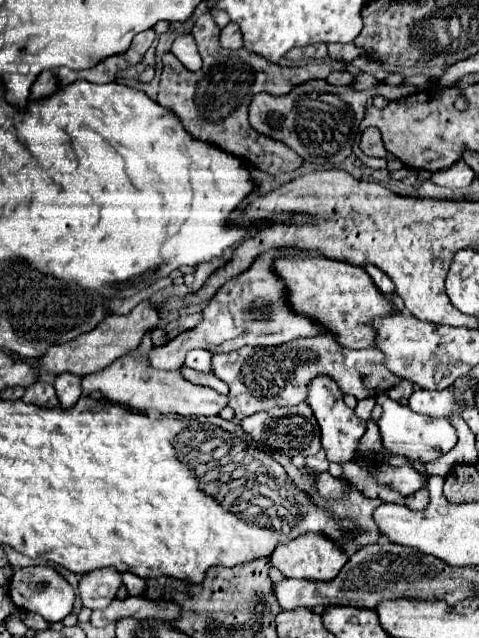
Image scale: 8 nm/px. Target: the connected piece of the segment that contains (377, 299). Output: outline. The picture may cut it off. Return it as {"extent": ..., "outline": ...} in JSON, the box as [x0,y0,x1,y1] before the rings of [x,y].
{"extent":[275,253,393,349],"outline":[[[297,253],[289,257],[275,259],[275,271],[285,281],[287,287],[287,303],[295,313],[311,317],[315,323],[323,323],[327,333],[335,335],[335,339],[347,349],[365,349],[375,343],[375,331],[371,329],[371,319],[375,315],[387,315],[393,311],[389,299],[381,295],[371,277],[363,267],[331,261],[323,255]]]}

